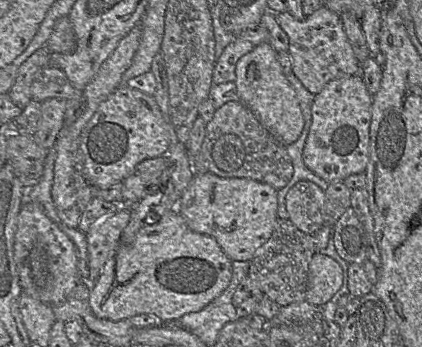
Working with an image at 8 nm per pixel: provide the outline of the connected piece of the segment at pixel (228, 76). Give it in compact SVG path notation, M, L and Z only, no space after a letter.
M235 38L228 44L215 62L212 75L213 84L235 82L238 60L252 51L254 47L251 42L240 38Z

